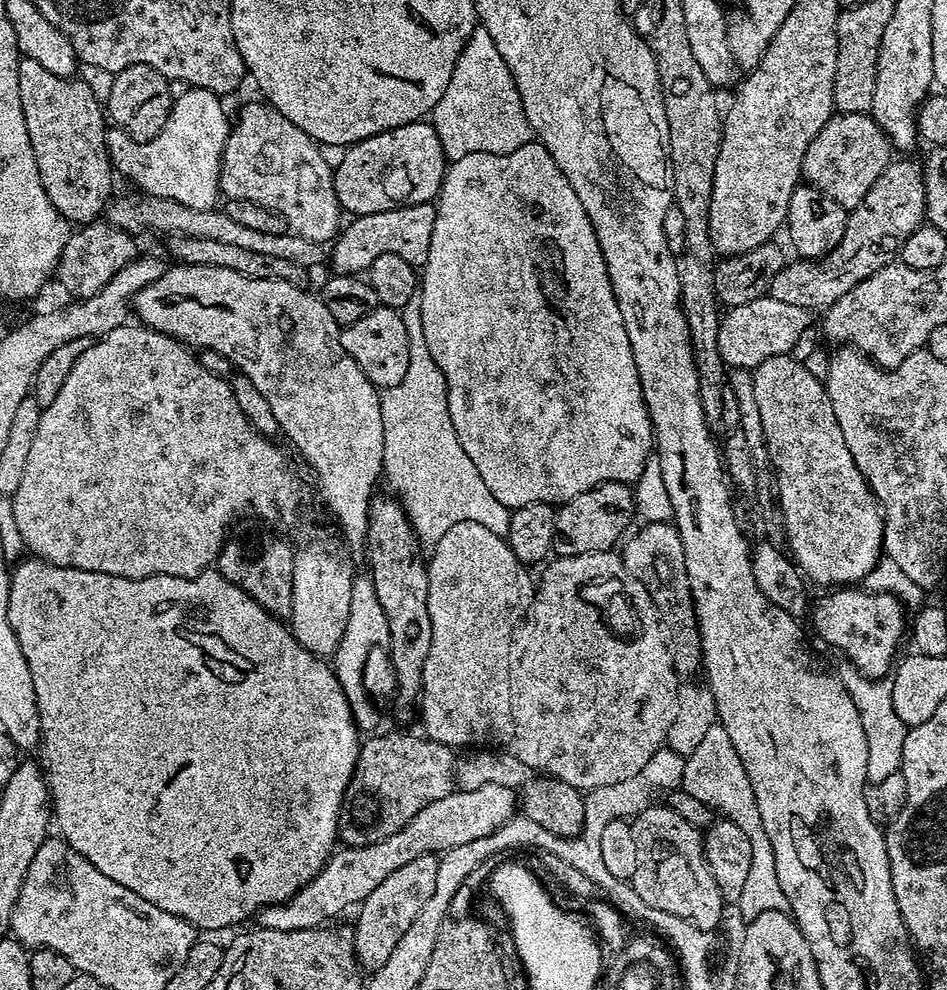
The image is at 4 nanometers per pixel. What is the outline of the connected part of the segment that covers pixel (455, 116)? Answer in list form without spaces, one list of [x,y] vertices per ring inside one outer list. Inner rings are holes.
[[[477,27],[470,34],[462,54],[458,54],[458,62],[454,62],[454,74],[450,74],[450,86],[446,86],[446,94],[434,106],[430,114],[430,123],[436,128],[438,138],[442,142],[442,150],[449,161],[458,158],[466,158],[466,154],[475,152],[485,152],[501,156],[502,154],[511,154],[522,146],[533,143],[534,133],[526,114],[522,110],[522,98],[514,86],[514,78],[502,62],[502,54],[498,54],[498,46],[486,34],[486,30]]]

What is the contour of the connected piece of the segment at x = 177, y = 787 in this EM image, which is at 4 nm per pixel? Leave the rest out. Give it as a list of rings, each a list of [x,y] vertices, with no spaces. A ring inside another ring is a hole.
[[[27,558],[27,559],[28,559],[28,560],[24,560],[24,561],[22,561],[22,562],[21,562],[21,564],[20,564],[20,565],[18,565],[18,566],[17,566],[17,568],[16,568],[16,565],[15,565],[15,567],[13,567],[13,568],[12,568],[12,569],[11,569],[11,573],[12,573],[12,581],[11,581],[11,582],[10,582],[10,606],[9,606],[9,607],[8,607],[8,621],[9,621],[9,622],[10,622],[10,626],[11,626],[11,627],[12,627],[12,629],[13,629],[13,630],[14,630],[14,634],[15,634],[15,635],[16,635],[16,637],[17,637],[17,638],[18,638],[18,646],[22,646],[22,654],[23,654],[23,655],[24,655],[24,657],[25,657],[25,658],[26,658],[26,662],[27,662],[27,663],[28,663],[28,665],[29,665],[29,666],[30,666],[30,678],[31,678],[31,679],[32,679],[32,681],[33,681],[33,682],[34,682],[34,694],[35,694],[35,695],[36,695],[36,701],[37,701],[37,702],[38,702],[38,714],[39,714],[39,715],[40,715],[40,742],[41,742],[41,745],[42,745],[42,753],[43,753],[43,752],[44,752],[44,760],[43,760],[43,759],[42,759],[42,768],[43,768],[43,771],[44,771],[44,772],[45,772],[45,773],[46,773],[46,775],[47,775],[47,777],[48,777],[48,787],[49,787],[49,789],[50,789],[50,791],[51,791],[51,793],[52,793],[52,802],[53,802],[53,805],[54,805],[54,824],[55,824],[55,827],[56,827],[56,828],[57,828],[57,829],[58,829],[58,828],[59,828],[59,827],[60,827],[60,832],[59,832],[59,835],[60,835],[60,836],[61,836],[61,837],[62,837],[62,838],[63,838],[63,839],[64,839],[64,841],[65,841],[65,842],[67,842],[67,843],[68,843],[68,844],[69,844],[69,846],[71,846],[71,847],[72,847],[72,848],[73,848],[73,849],[74,849],[74,850],[78,850],[78,854],[82,854],[82,858],[86,858],[86,862],[90,862],[90,863],[91,863],[91,864],[93,864],[93,865],[94,865],[94,866],[98,866],[98,870],[102,870],[102,874],[106,874],[106,878],[110,878],[110,879],[111,879],[111,880],[113,880],[113,881],[114,881],[114,882],[118,882],[118,886],[126,886],[126,890],[134,890],[134,894],[138,894],[138,898],[146,898],[146,902],[150,902],[150,903],[151,903],[151,904],[153,904],[153,905],[154,905],[154,906],[158,906],[158,910],[166,910],[166,914],[174,914],[174,915],[175,915],[175,916],[177,916],[177,917],[178,917],[178,918],[182,918],[182,919],[183,919],[183,920],[185,920],[185,922],[187,922],[187,923],[188,923],[188,924],[190,924],[190,925],[192,925],[192,927],[193,927],[193,928],[195,928],[195,929],[197,929],[197,930],[203,930],[203,928],[205,928],[205,930],[206,930],[206,931],[208,931],[208,932],[205,932],[205,933],[208,933],[208,934],[216,934],[216,933],[212,933],[212,932],[216,932],[216,931],[218,931],[218,930],[219,930],[219,928],[232,928],[232,927],[234,927],[234,926],[235,926],[235,924],[240,924],[240,923],[242,923],[242,922],[243,922],[243,920],[249,920],[249,921],[251,921],[251,920],[252,920],[252,919],[253,919],[253,917],[255,917],[255,915],[256,915],[256,913],[257,913],[257,912],[259,912],[259,911],[260,911],[260,909],[261,909],[261,908],[267,908],[267,907],[268,907],[268,905],[269,905],[269,904],[281,904],[281,903],[282,903],[282,902],[286,902],[286,901],[287,901],[287,900],[289,900],[289,899],[290,899],[290,897],[292,897],[292,896],[293,896],[293,895],[294,895],[294,894],[295,894],[295,893],[296,893],[296,892],[297,892],[297,891],[298,891],[298,890],[302,890],[302,888],[303,888],[303,887],[304,887],[304,886],[306,886],[306,885],[307,885],[307,884],[308,884],[308,883],[309,883],[309,882],[310,882],[310,881],[312,881],[312,879],[314,879],[314,878],[315,878],[315,877],[316,877],[316,875],[317,875],[317,874],[318,874],[318,873],[320,873],[320,872],[321,872],[321,871],[322,871],[322,869],[323,869],[323,868],[324,868],[324,866],[325,866],[325,864],[327,864],[327,863],[328,863],[328,861],[329,861],[329,859],[330,859],[330,857],[331,857],[331,855],[332,855],[332,853],[333,853],[333,851],[334,851],[334,849],[335,849],[335,848],[336,848],[336,847],[337,847],[337,844],[338,844],[338,833],[339,833],[339,831],[340,831],[340,805],[341,805],[341,804],[343,804],[343,803],[344,803],[344,791],[346,791],[346,789],[347,789],[347,788],[349,788],[349,786],[350,786],[350,785],[351,785],[351,783],[352,783],[352,775],[353,775],[353,774],[354,774],[354,770],[355,770],[355,769],[356,769],[356,763],[357,763],[357,762],[358,762],[358,758],[359,758],[359,757],[360,757],[360,746],[361,746],[361,743],[362,743],[362,736],[361,736],[361,733],[360,733],[360,732],[359,732],[359,731],[358,731],[358,729],[357,729],[357,727],[356,727],[356,720],[355,720],[355,719],[354,719],[354,717],[353,717],[353,716],[352,716],[352,707],[351,707],[351,706],[350,706],[350,702],[349,702],[349,701],[348,701],[348,699],[347,699],[347,698],[346,698],[346,694],[345,694],[345,693],[344,693],[344,691],[343,691],[343,690],[342,690],[342,686],[341,686],[341,685],[340,685],[340,683],[339,683],[339,682],[338,682],[338,678],[337,678],[337,677],[336,677],[336,673],[335,673],[335,671],[334,671],[334,668],[333,668],[333,665],[332,665],[332,664],[331,664],[331,663],[328,663],[328,662],[325,662],[325,661],[324,661],[324,660],[323,660],[323,659],[321,659],[321,657],[319,657],[319,656],[316,656],[316,655],[315,655],[315,654],[314,654],[314,653],[312,653],[312,652],[311,652],[311,651],[310,651],[310,650],[306,650],[306,649],[305,649],[305,648],[304,648],[304,647],[303,647],[303,646],[302,646],[302,645],[301,645],[301,644],[299,644],[299,642],[298,642],[298,641],[296,641],[296,635],[294,635],[294,634],[293,634],[293,633],[292,633],[292,629],[291,629],[291,627],[289,627],[289,625],[288,625],[288,624],[287,624],[287,623],[285,623],[285,621],[284,621],[284,620],[283,620],[283,619],[281,619],[281,617],[278,617],[278,616],[272,616],[272,615],[270,615],[270,614],[269,614],[269,613],[268,613],[268,612],[267,612],[267,610],[265,610],[265,609],[264,609],[264,608],[263,608],[263,607],[262,607],[262,606],[258,606],[258,602],[254,602],[254,598],[250,598],[250,594],[246,594],[246,593],[245,593],[245,592],[244,592],[244,591],[242,591],[242,589],[241,589],[241,588],[239,588],[239,587],[238,587],[238,586],[234,586],[234,585],[233,585],[233,584],[232,584],[232,583],[231,583],[231,582],[229,582],[229,580],[228,580],[228,579],[226,579],[226,577],[224,577],[224,575],[222,575],[222,574],[221,574],[221,572],[220,572],[220,571],[218,571],[218,570],[205,570],[205,571],[202,571],[202,572],[199,572],[199,574],[198,574],[198,575],[196,575],[196,576],[147,576],[147,577],[146,577],[146,578],[142,578],[142,579],[141,579],[141,580],[131,580],[131,579],[130,579],[130,578],[122,578],[122,577],[121,577],[121,576],[111,576],[111,575],[110,575],[110,574],[102,574],[102,573],[101,573],[101,572],[87,572],[87,571],[86,571],[86,570],[78,570],[78,569],[77,569],[77,568],[63,568],[63,567],[62,567],[62,566],[58,566],[58,565],[57,565],[57,564],[47,564],[47,563],[46,563],[46,562],[45,562],[45,560],[41,560],[41,559],[39,559],[39,558]]]

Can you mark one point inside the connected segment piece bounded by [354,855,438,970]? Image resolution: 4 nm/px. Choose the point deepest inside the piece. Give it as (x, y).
(386, 914)

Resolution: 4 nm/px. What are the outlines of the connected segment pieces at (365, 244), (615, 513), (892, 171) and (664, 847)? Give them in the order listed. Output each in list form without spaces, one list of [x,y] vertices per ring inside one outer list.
[[[415,204],[394,210],[382,210],[378,214],[366,214],[349,219],[343,225],[330,248],[330,264],[340,274],[363,273],[378,258],[378,254],[398,254],[413,266],[423,266],[430,254],[430,234],[434,234],[436,205]]]
[[[599,484],[596,488],[586,490],[586,494],[565,500],[556,508],[552,552],[556,556],[577,556],[613,551],[617,547],[615,544],[619,545],[622,537],[629,531],[628,523],[634,519],[635,512],[633,489],[626,484]]]
[[[893,159],[886,166],[886,170],[882,170],[882,174],[878,174],[878,182],[874,182],[874,186],[870,186],[866,198],[862,198],[862,202],[857,208],[849,211],[846,234],[842,234],[842,242],[838,242],[838,246],[826,253],[825,256],[796,258],[793,264],[792,261],[785,263],[784,268],[778,270],[778,274],[774,274],[767,295],[786,302],[787,305],[800,306],[809,310],[816,310],[816,308],[826,310],[834,302],[838,302],[838,298],[842,298],[842,294],[850,294],[850,290],[854,290],[854,286],[858,286],[858,282],[870,278],[878,270],[885,268],[887,264],[893,263],[899,257],[900,247],[904,245],[906,238],[910,238],[910,234],[914,234],[914,230],[918,230],[925,220],[926,190],[924,189],[923,163],[920,160]]]
[[[649,806],[631,821],[632,848],[636,851],[636,869],[630,875],[632,889],[654,910],[678,914],[678,918],[711,933],[724,916],[726,901],[704,853],[701,829],[690,826],[682,814],[667,806]]]

